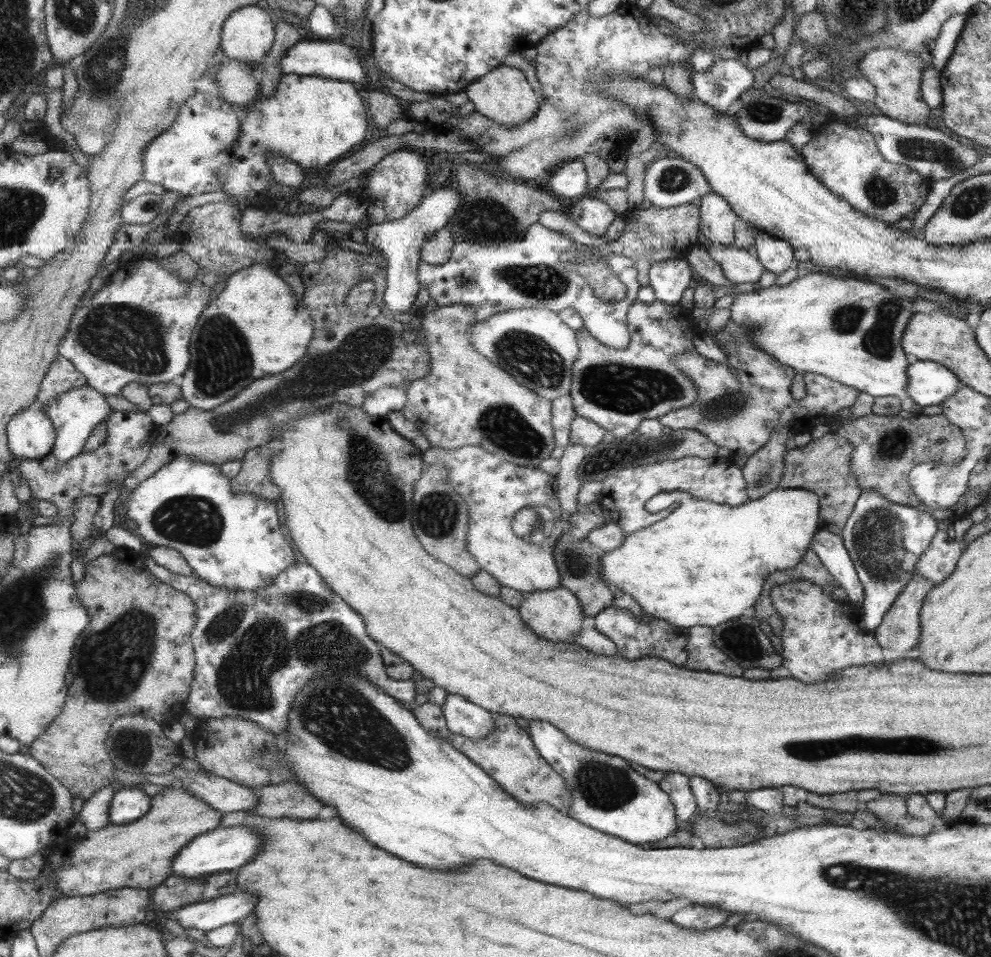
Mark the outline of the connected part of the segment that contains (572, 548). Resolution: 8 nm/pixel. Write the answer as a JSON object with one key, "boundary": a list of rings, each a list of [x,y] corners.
{"boundary":[[[599,505],[577,506],[576,511],[567,518],[568,529],[557,537],[552,548],[552,557],[555,559],[557,570],[560,573],[560,586],[572,591],[581,602],[584,616],[595,616],[600,610],[608,607],[615,600],[615,591],[611,589],[602,577],[601,558],[603,553],[594,549],[587,542],[591,530],[604,525],[604,518]]]}

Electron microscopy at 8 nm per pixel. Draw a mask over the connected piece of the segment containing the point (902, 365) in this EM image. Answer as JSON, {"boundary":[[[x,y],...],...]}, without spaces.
{"boundary":[[[821,273],[797,277],[786,285],[770,285],[757,292],[739,293],[732,302],[730,320],[752,328],[755,349],[793,369],[795,373],[819,374],[872,397],[904,397],[908,378],[908,357],[901,347],[901,333],[912,314],[907,298],[891,296],[881,285],[862,278],[837,278]]]}

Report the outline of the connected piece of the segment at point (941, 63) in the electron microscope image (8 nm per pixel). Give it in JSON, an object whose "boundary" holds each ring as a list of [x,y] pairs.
{"boundary":[[[966,13],[953,15],[940,26],[940,33],[934,40],[933,51],[930,53],[932,60],[930,65],[936,71],[943,70],[948,64],[949,57],[956,48],[956,42],[964,30],[966,15]]]}

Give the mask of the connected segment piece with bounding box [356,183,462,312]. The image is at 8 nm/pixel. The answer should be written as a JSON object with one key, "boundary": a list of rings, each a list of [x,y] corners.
{"boundary":[[[443,183],[442,187],[434,189],[430,194],[420,198],[416,207],[413,207],[401,218],[370,223],[365,229],[356,234],[366,244],[372,244],[382,251],[387,265],[384,269],[386,287],[382,298],[385,308],[391,312],[407,312],[419,292],[418,262],[420,261],[420,246],[425,239],[436,230],[444,228],[450,218],[458,217],[458,208],[462,205],[460,190]]]}

